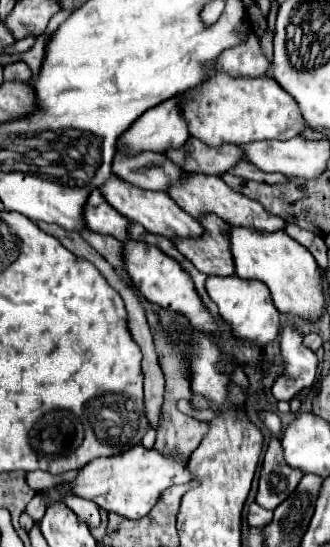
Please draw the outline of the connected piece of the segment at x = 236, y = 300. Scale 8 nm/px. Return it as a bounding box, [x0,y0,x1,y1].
[207,276,279,348]

